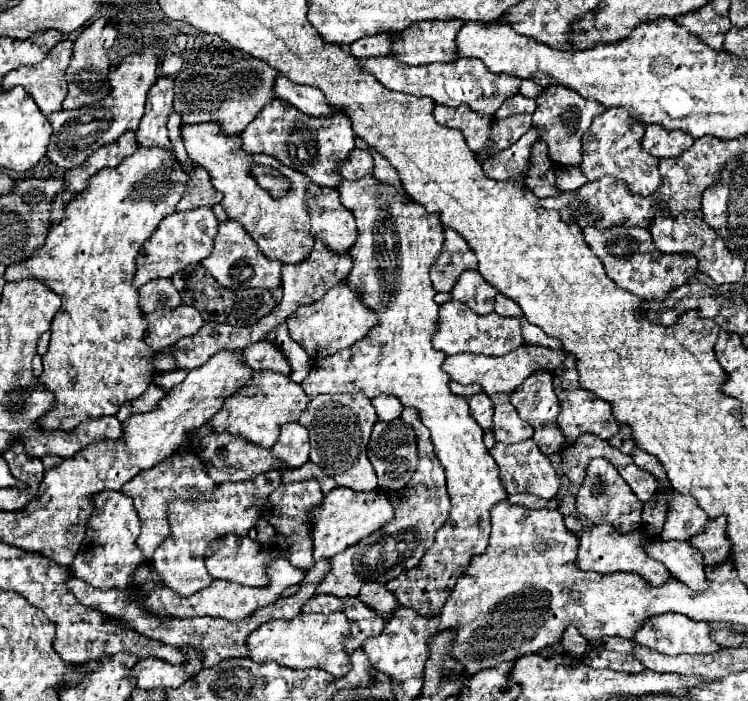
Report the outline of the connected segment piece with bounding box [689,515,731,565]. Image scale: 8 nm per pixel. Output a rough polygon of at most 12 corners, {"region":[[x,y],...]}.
{"region":[[725,515],[709,519],[705,531],[689,539],[705,565],[729,555]]}

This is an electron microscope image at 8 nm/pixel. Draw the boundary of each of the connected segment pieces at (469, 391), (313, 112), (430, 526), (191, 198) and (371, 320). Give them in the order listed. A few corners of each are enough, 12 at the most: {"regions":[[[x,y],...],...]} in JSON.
{"regions":[[[451,381],[451,391],[459,397],[481,393],[479,385],[459,385]],[[277,75],[273,95],[299,111],[335,115],[317,87],[295,85]],[[413,407],[419,467],[395,517],[331,557],[315,595],[355,597],[417,567],[451,505]],[[203,167],[189,171],[177,211],[213,207],[221,193]],[[345,283],[287,319],[311,359],[361,341],[377,315]]]}

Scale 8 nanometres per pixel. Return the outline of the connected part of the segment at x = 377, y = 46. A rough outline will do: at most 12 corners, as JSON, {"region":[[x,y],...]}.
{"region":[[389,33],[361,37],[351,53],[363,57],[389,55]]}

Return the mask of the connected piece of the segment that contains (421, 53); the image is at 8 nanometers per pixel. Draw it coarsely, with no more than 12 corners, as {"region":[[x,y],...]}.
{"region":[[417,21],[391,37],[405,65],[457,59],[463,21]]}

